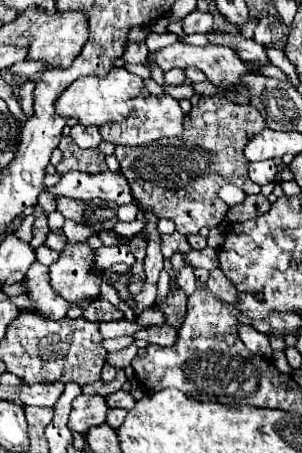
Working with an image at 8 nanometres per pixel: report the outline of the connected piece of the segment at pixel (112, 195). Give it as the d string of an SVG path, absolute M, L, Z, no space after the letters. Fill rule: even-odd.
M67 172L61 176L59 184L51 186L49 192L53 196L67 196L75 200L93 200L101 198L105 202L115 202L115 204L131 204L131 188L119 172L105 172L105 174L83 174L83 172Z

